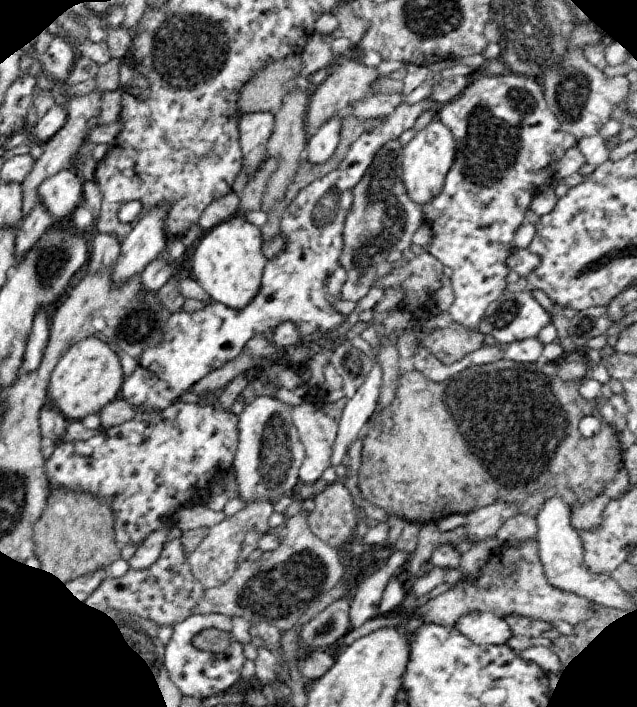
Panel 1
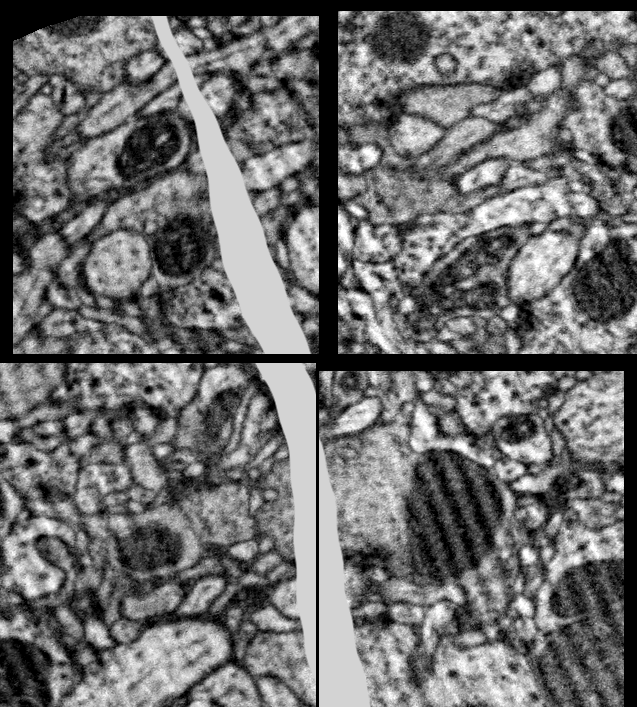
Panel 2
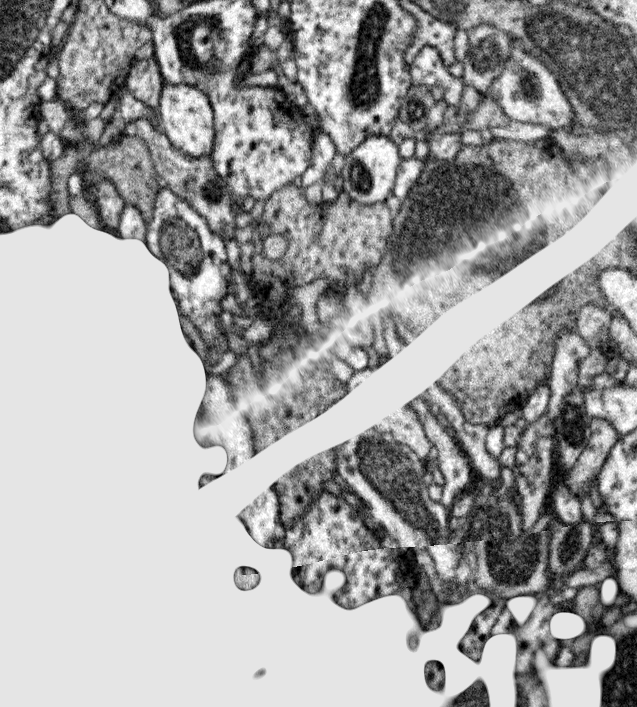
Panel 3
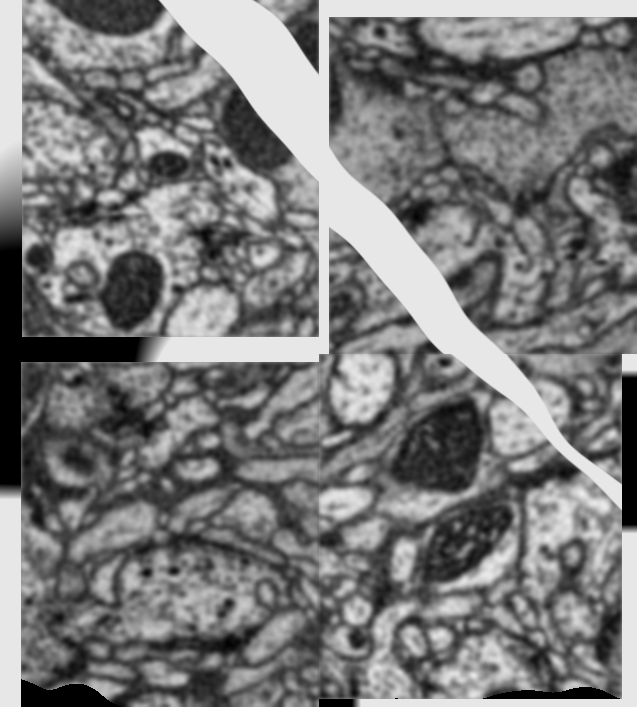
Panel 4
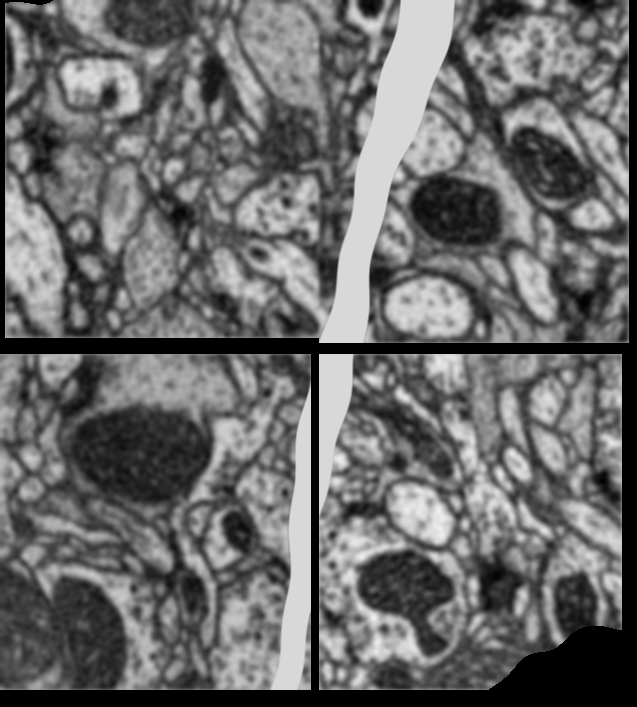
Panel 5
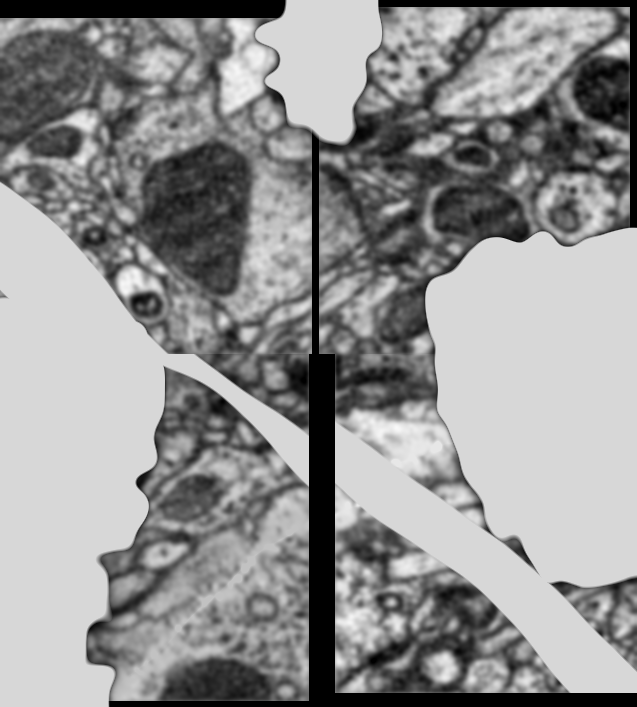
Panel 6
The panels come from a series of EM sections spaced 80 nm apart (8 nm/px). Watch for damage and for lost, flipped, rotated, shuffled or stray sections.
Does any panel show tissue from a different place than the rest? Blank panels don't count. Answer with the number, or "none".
none

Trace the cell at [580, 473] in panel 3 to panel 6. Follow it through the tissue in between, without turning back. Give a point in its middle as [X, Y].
[369, 99]

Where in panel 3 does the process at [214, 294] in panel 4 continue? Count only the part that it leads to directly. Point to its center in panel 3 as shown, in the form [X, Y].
[187, 119]

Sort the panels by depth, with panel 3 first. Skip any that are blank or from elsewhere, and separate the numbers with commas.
3, 6, 1, 2, 5, 4

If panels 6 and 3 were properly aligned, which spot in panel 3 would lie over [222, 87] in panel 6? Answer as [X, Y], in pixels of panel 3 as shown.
[612, 268]

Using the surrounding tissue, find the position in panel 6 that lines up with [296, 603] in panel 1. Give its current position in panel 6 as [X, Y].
[476, 192]

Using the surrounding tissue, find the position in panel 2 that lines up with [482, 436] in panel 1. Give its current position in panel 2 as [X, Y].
[425, 520]

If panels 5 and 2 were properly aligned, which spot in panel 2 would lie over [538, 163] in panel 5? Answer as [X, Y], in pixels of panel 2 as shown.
[147, 156]

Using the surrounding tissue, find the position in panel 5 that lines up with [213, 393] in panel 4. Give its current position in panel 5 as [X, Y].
[456, 478]

